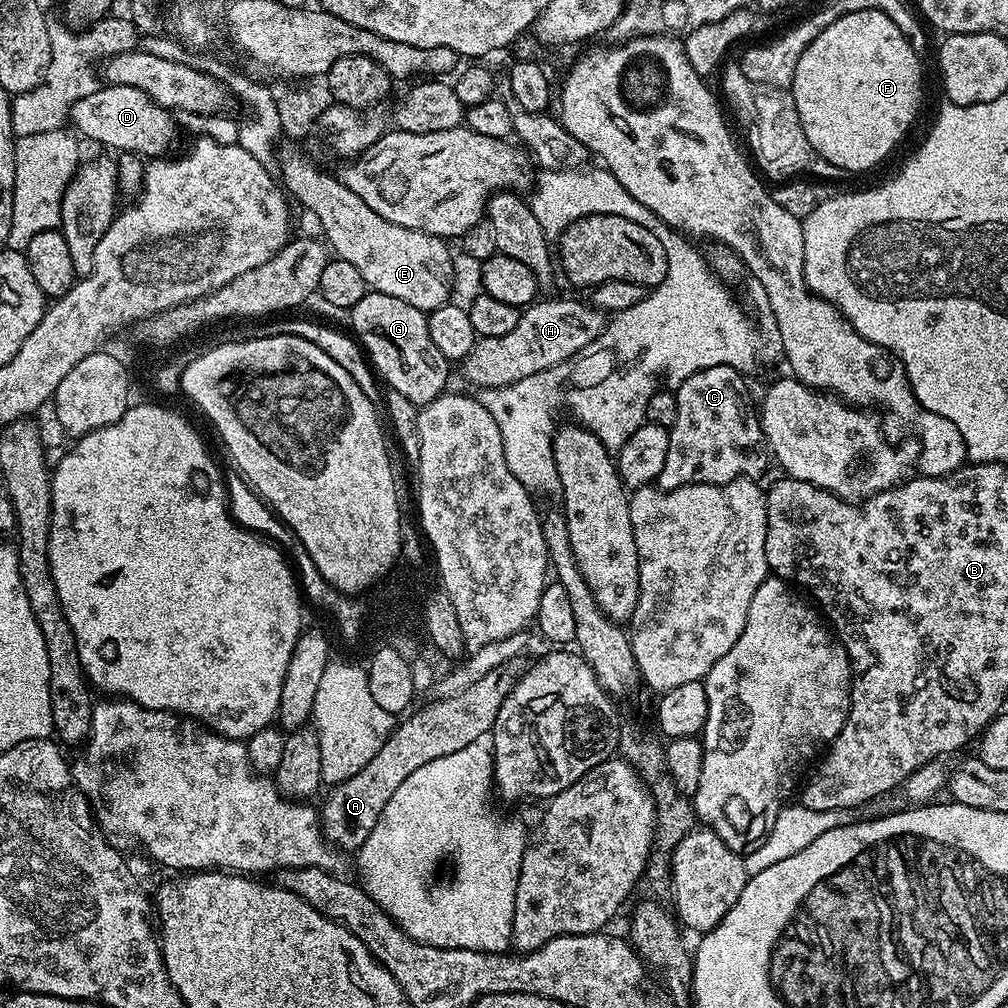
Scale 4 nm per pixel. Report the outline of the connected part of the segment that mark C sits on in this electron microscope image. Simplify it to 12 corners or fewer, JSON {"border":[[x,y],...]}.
{"border":[[719,364],[675,389],[664,491],[760,478],[745,373]]}

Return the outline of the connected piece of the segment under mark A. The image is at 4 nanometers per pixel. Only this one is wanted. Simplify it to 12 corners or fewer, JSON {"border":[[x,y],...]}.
{"border":[[503,662],[399,721],[327,789],[320,831],[358,850],[414,770],[483,741],[526,671]]}

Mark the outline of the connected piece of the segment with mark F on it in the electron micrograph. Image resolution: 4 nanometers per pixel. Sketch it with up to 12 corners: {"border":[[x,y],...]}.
{"border":[[885,12],[826,26],[790,89],[838,170],[916,120],[921,53]]}

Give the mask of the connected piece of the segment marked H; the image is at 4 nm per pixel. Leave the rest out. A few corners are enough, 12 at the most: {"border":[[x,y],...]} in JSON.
{"border":[[537,299],[463,360],[477,389],[572,359],[605,323],[580,300]]}

